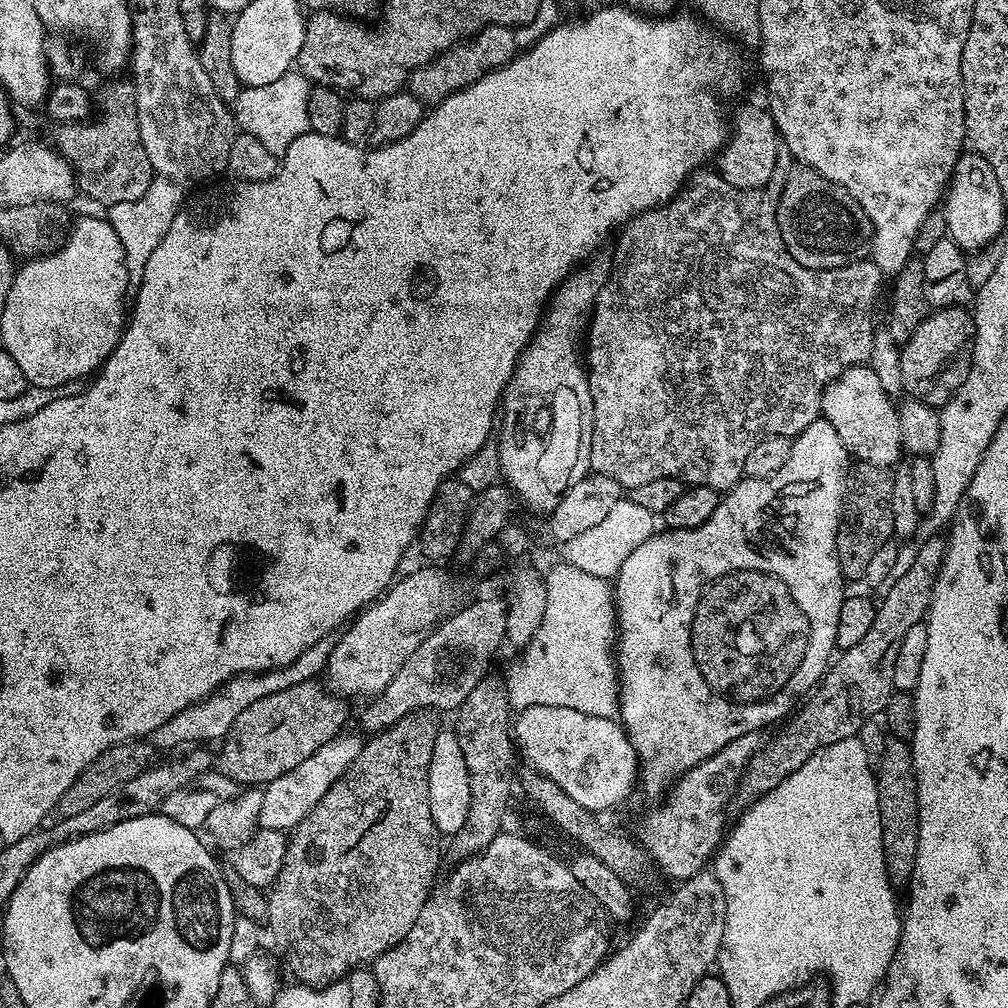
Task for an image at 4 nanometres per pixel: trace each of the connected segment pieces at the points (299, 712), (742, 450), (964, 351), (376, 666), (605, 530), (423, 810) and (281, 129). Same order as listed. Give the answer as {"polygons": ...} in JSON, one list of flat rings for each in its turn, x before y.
{"polygons":[[[315,679,298,682,288,689,259,698,238,715,229,732,222,739,218,752,218,770,226,778,232,779,239,786,266,786,274,778,286,774,310,758,323,744,345,731,344,723,348,720,348,708,339,695,329,694,323,683,316,684]],[[781,146,778,150,774,174,770,174,770,178,760,188,735,188,730,186,730,182,726,182,726,178,720,176,719,171,704,172,708,170,697,170,688,177,680,191,667,204,661,204,658,208,648,208,644,212,637,212,627,224,623,225,622,231,619,233,619,236,621,235,620,241,616,244,616,257,611,257,610,260,608,280,600,288,596,305,592,311,591,321,586,329,586,371,588,373,588,385,590,386,590,398,592,399,592,441,590,442,590,469,592,472,614,478,619,482,621,489,624,490,637,488,645,482,654,482,654,478,678,478,686,486,701,484,702,486,710,486,715,492,723,494,729,488,734,487,744,476,746,454,750,454,750,450,754,450,754,446,758,446,758,442,762,442,762,438,770,438,771,436,791,436,795,438,799,436,802,430,806,430,806,426,810,426,810,422,821,419,822,398,825,388,833,380,838,379,847,368,859,368,868,364,877,329,877,325,872,324,872,319,876,316,876,299,880,296,880,283,882,283,880,271,871,259,850,262,846,266,838,266,834,270,810,270,806,266,794,262,794,258,782,242,782,234,778,230,778,218,776,217,776,204,780,200,782,186,786,186,786,178,791,174,793,167,794,161,790,150]],[[949,306,929,311,922,326,918,326,914,334,910,334,910,342,903,344,900,349,904,392,912,395,913,397,909,397,921,405,929,404,924,406,933,408,932,410,944,405,960,389,962,382,974,368,972,335,977,335,978,329,973,313,960,307]],[[444,566,424,567,428,568,420,568,409,576,401,575,376,603,368,605,339,633,340,641,335,641,331,645,326,667,326,675,328,674,326,684,333,693,344,698,349,698,348,696,373,698,379,695,386,686,389,686,398,670,402,669,402,664,418,650,423,640,439,627,441,621,452,615,457,604,456,584,452,581,451,574]],[[621,498,614,507,611,508,610,514,598,522,598,526,590,526,590,530,583,531,582,534,574,534,574,538,563,541,564,556,563,563,572,566,578,566,586,574,594,574,598,578,611,581,622,570,622,562,646,542,652,533,657,531,657,517,650,510,638,506,631,498]],[[427,708,418,709,416,712,406,714,400,721,394,722,383,731,375,733,365,743,358,758,354,758,346,774,342,774,342,778,338,778,338,782,334,782,334,786,330,786,326,794,322,794,322,802,318,802,318,806,314,806,314,810,310,810,306,818,302,818,302,822,298,822,295,828,291,829,282,870,276,881,272,883,272,887,267,889,266,932,267,935,268,932,272,935,273,942,280,947,279,959,286,965,287,971,289,968,296,975,293,977,299,983,309,986,334,984,343,981,353,968,371,965,372,961,377,960,383,952,390,950,395,944,402,942,406,934,410,934,422,906,428,900,434,881,437,879,436,871,440,868,440,840,442,841,442,834,434,826,434,818,430,814,430,782,428,781,430,754,434,754,434,738,438,738,438,734,442,731,439,718,441,717,435,711]],[[299,70,282,74,278,82,241,87,238,98,234,102,235,122,239,131,254,134,258,142,266,145,266,150,283,154,290,146,290,142,294,142,294,138,309,131,306,110,309,87,310,81]]]}

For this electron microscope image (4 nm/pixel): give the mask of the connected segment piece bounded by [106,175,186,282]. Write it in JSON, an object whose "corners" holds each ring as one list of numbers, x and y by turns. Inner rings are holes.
{"corners":[[157,175,140,198,132,202,118,202,107,209,106,219,114,226,114,234,118,234,122,250,126,254,129,281,138,282,142,278,142,270,146,270,150,254,157,248,158,242,162,242,166,230,170,230,170,222,174,222,185,203,184,192,181,185]]}

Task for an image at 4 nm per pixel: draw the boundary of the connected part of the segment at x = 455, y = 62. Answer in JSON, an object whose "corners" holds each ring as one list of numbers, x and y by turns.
{"corners":[[491,24,481,32,477,32,475,36,463,41,451,55,435,56,430,63,409,72,407,91,414,93,416,97,424,101,425,105,435,106,445,100,451,92,457,92,495,68,510,63,516,57,517,51,513,29]]}

